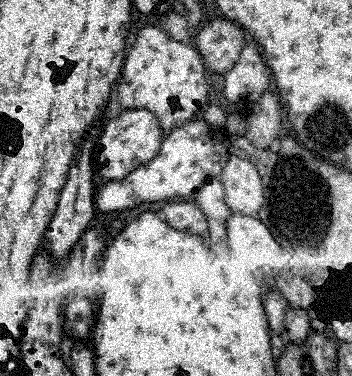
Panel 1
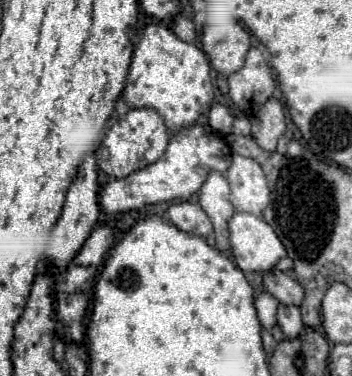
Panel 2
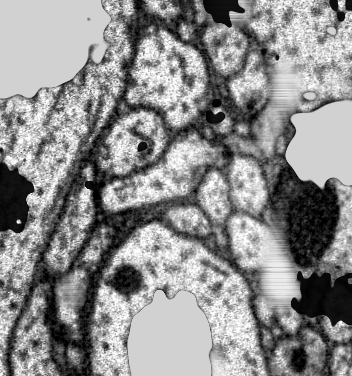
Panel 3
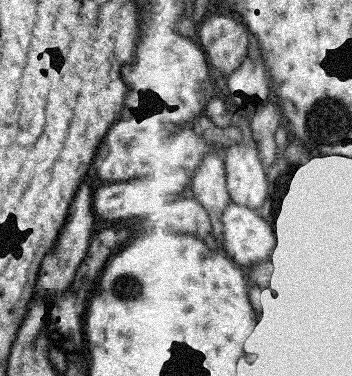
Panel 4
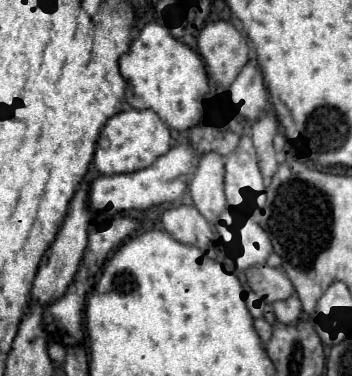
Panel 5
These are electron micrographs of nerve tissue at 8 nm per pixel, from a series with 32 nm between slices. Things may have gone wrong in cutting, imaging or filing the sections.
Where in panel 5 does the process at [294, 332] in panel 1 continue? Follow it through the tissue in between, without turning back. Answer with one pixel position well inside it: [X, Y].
[289, 311]

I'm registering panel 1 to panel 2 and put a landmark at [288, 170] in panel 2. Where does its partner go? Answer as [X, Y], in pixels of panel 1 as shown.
[282, 170]

